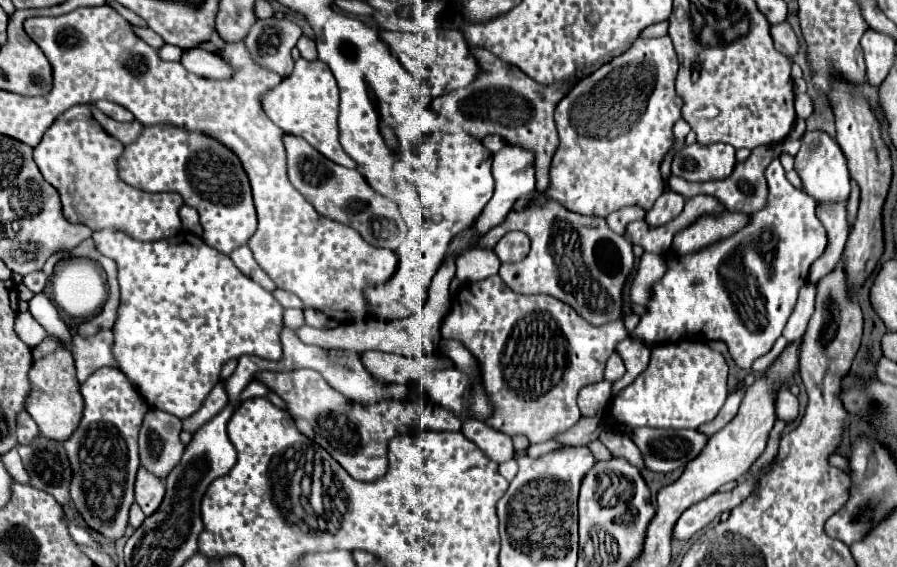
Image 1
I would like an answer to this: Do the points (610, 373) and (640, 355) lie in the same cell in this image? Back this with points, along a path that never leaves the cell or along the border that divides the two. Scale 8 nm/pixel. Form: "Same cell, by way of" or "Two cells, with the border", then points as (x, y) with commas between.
Two cells, with the border (613, 382), (621, 379), (626, 371), (623, 358), (616, 352)

